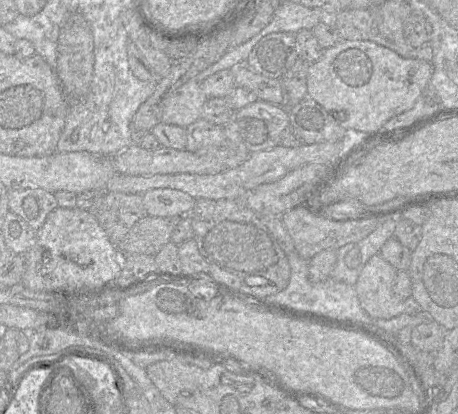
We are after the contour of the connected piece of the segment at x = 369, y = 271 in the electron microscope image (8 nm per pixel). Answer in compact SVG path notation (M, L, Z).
M379 253L364 265L354 287L361 307L370 317L390 319L403 313L422 311L411 297L403 299L392 291L396 272Z

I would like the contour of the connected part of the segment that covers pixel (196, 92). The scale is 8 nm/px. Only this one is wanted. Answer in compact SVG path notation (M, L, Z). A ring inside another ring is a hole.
M191 79L167 96L161 103L160 122L187 128L189 125L199 120L202 115L203 105L208 100L200 84L201 82Z

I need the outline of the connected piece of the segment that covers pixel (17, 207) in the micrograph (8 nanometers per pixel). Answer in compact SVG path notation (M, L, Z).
M40 188L8 190L7 198L8 209L36 231L43 226L49 213L58 207L54 193Z

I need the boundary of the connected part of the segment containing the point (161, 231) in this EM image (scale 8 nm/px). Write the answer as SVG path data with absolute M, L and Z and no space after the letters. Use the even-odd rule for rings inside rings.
M146 215L138 220L117 249L122 255L144 254L155 256L168 242L183 216L155 217Z

